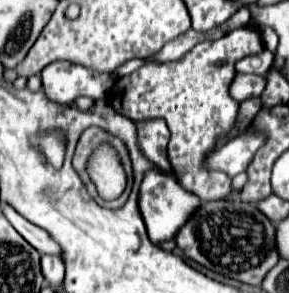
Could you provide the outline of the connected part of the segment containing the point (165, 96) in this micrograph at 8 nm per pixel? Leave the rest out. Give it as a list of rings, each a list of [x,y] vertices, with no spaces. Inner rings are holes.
[[[243,26],[225,34],[221,40],[207,40],[197,44],[181,60],[161,64],[148,63],[137,72],[125,76],[115,82],[109,104],[113,104],[115,112],[127,116],[129,120],[145,122],[151,120],[153,114],[159,114],[171,130],[169,140],[169,160],[173,164],[173,172],[179,176],[179,182],[185,190],[193,192],[201,200],[221,200],[231,192],[231,178],[223,172],[205,172],[205,158],[213,144],[231,130],[237,118],[239,102],[229,96],[229,84],[235,76],[233,64],[245,56],[259,54],[263,50],[261,32],[255,26]],[[223,62],[223,66],[217,66]],[[117,94],[121,106],[117,110]]]

